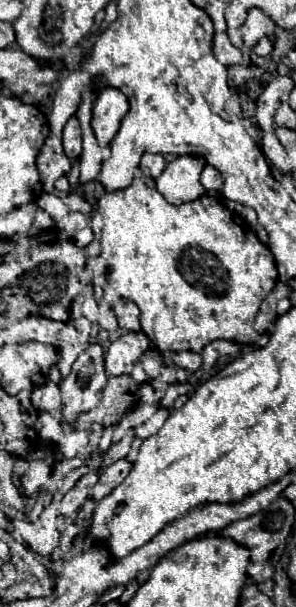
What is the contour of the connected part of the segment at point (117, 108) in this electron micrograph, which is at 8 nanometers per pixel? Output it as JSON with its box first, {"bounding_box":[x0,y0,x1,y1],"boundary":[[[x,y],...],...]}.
{"bounding_box":[91,85,129,147],"boundary":[[[103,85],[97,91],[97,97],[93,101],[91,125],[99,141],[99,147],[109,147],[109,143],[113,141],[119,129],[119,121],[125,117],[127,109],[129,109],[129,103],[117,89]]]}

